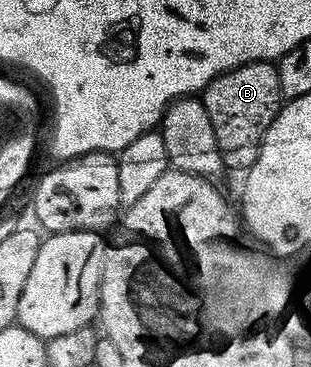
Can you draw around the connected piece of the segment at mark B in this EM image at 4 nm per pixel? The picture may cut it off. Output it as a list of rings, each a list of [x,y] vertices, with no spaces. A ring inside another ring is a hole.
[[[255,60],[252,64],[234,68],[232,72],[222,72],[203,89],[201,99],[213,122],[213,134],[217,134],[224,165],[228,169],[251,168],[253,162],[257,162],[267,127],[279,112],[283,100],[283,92],[279,89],[278,67],[266,60]]]

